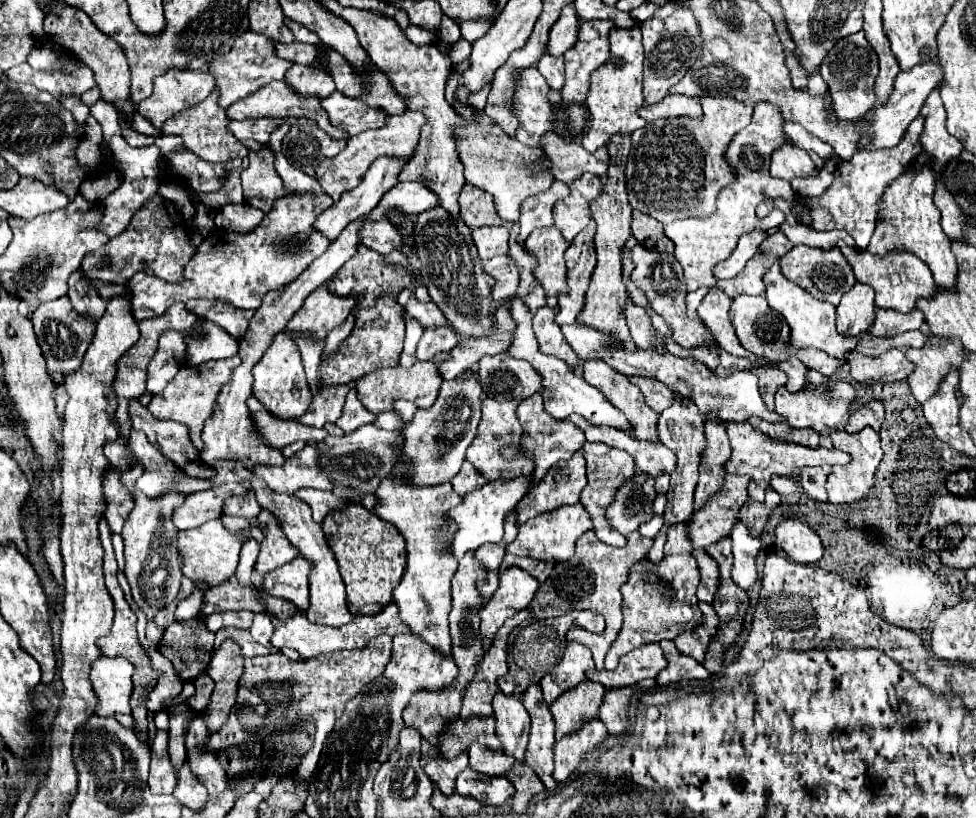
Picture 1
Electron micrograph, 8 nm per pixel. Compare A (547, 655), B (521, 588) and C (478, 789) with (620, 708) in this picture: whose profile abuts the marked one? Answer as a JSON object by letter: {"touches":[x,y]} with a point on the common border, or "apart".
{"A":"apart","B":"apart","C":"apart"}

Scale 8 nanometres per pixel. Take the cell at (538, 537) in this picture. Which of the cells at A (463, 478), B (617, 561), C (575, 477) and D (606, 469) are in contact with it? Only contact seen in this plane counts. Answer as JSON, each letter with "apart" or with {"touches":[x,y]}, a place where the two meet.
{"A":"apart","B":{"touches":[575,547]},"C":{"touches":[547,512]},"D":{"touches":[588,515]}}

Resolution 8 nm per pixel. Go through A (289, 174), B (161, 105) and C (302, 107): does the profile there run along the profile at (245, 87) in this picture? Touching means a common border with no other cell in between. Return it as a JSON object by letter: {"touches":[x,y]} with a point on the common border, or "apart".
{"A":"apart","B":{"touches":[212,78]},"C":{"touches":[248,95]}}

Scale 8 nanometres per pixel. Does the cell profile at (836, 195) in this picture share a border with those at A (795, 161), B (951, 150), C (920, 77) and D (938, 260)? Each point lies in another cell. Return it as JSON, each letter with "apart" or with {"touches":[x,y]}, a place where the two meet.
{"A":"apart","B":{"touches":[922,131]},"C":{"touches":[894,145]},"D":{"touches":[881,201]}}

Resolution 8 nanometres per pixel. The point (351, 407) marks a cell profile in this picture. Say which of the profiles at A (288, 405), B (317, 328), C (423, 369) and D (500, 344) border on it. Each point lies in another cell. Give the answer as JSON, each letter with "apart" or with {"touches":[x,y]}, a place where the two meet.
{"A":"apart","B":"apart","C":{"touches":[363,404]},"D":"apart"}

